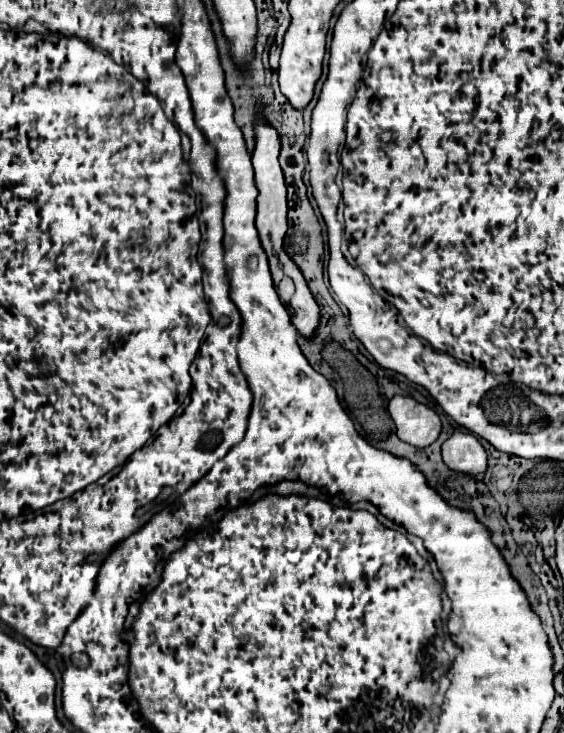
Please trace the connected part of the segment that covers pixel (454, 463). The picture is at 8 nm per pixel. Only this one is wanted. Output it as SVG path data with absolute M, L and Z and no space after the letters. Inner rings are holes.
M462 430L453 432L443 443L442 460L452 472L478 480L484 478L488 466L488 454L480 440L473 433Z

